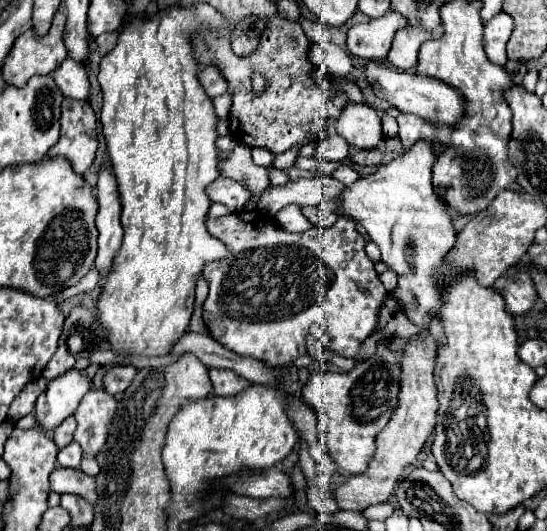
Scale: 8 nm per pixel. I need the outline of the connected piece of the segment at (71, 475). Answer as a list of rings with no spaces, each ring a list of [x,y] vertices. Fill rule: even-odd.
[[[56,466],[56,470],[50,474],[50,486],[58,494],[64,494],[64,492],[78,494],[78,496],[86,498],[90,504],[96,504],[96,500],[98,500],[94,478],[84,474],[82,470],[74,470],[74,468],[70,470],[70,468]]]

